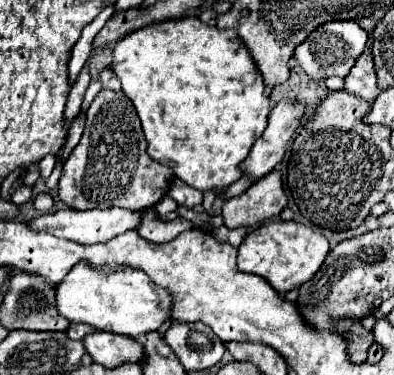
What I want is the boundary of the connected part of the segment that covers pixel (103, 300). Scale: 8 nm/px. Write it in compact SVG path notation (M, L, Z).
M78 263L56 287L56 303L60 315L70 323L86 323L98 331L126 335L136 341L172 319L172 295L152 283L144 271L92 271L88 263Z

